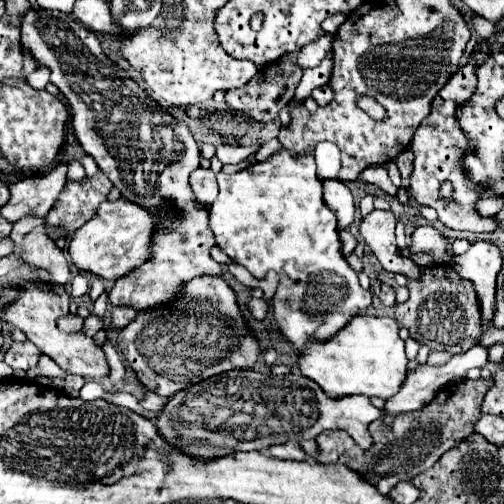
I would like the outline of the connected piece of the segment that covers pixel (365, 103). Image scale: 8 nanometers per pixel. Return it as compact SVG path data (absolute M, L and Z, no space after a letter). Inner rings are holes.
M362 97L362 99L358 101L358 105L360 105L370 117L374 117L374 119L382 119L382 117L386 115L386 111L384 111L374 99L370 99L370 97Z

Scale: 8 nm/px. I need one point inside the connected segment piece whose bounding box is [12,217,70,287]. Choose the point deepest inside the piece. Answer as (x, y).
(31, 244)

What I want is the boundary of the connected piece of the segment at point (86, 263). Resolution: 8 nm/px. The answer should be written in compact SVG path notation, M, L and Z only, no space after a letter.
M126 199L100 203L94 217L86 221L70 239L68 253L72 257L72 263L84 273L92 273L110 281L132 273L148 259L148 245L152 241L156 219L158 217L148 209Z

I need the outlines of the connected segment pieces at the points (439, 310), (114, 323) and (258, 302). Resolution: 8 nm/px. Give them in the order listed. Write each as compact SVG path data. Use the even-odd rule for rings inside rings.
M422 267L422 279L408 281L408 291L408 301L396 305L394 317L400 327L410 331L414 341L448 353L466 353L478 343L484 325L480 323L480 305L476 301L476 293L468 281L458 279L452 267Z
M114 307L112 309L112 319L110 319L110 329L124 329L130 321L134 321L136 311L132 307Z
M252 299L252 301L248 301L248 309L250 309L250 313L252 313L252 317L256 321L264 321L264 317L268 315L268 305L266 305L264 299Z

